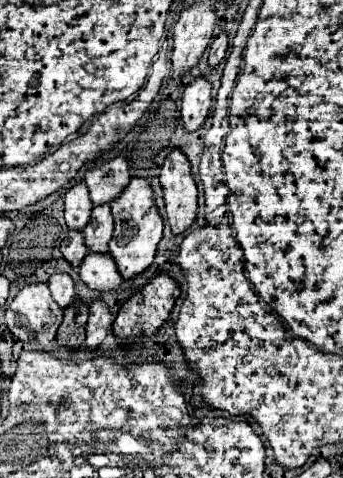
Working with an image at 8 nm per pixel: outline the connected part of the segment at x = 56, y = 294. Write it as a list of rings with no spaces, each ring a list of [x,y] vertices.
[[[55,273],[49,279],[49,289],[51,289],[51,295],[61,309],[67,309],[75,301],[73,279],[67,273]]]

